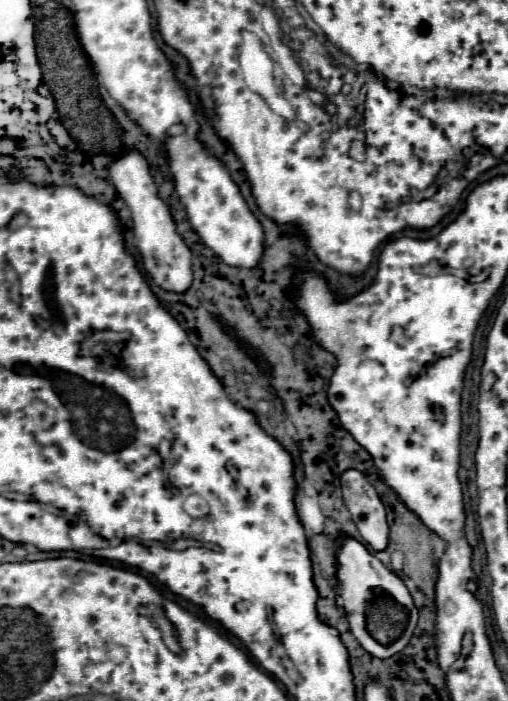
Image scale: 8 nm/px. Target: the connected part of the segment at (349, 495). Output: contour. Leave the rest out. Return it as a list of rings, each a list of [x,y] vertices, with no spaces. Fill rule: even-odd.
[[[346,470],[340,476],[340,484],[344,502],[364,542],[368,542],[374,552],[386,550],[390,542],[390,530],[386,522],[384,504],[376,494],[374,486],[358,470]]]

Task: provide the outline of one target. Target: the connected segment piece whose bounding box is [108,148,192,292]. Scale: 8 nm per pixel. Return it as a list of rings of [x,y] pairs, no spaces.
[[[130,148],[126,154],[112,160],[108,172],[112,184],[118,190],[118,196],[130,208],[134,220],[134,240],[136,240],[136,248],[142,254],[146,272],[164,290],[186,292],[192,284],[192,252],[176,230],[176,222],[172,218],[170,206],[158,194],[158,184],[150,174],[150,162],[136,148]]]

